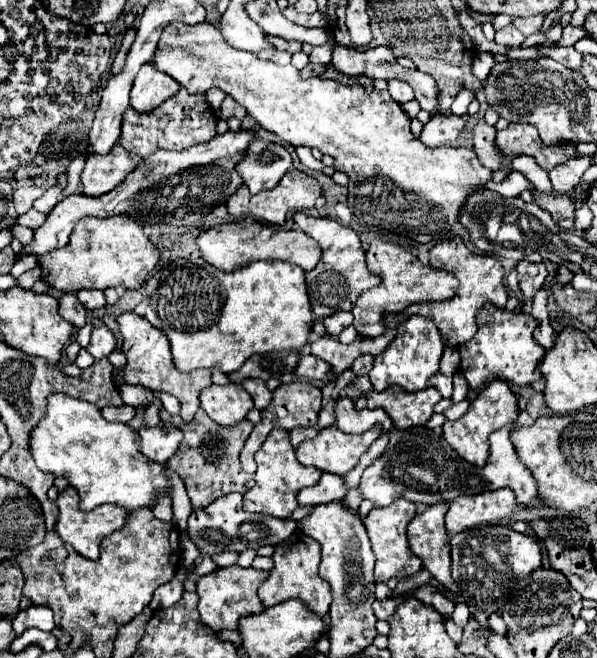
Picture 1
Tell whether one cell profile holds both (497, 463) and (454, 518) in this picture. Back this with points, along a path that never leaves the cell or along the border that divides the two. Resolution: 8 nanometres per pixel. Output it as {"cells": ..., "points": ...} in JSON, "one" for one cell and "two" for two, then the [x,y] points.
{"cells":"two","points":[[448,504],[461,495],[474,495],[485,493],[485,491],[509,488],[515,492],[517,507]]}

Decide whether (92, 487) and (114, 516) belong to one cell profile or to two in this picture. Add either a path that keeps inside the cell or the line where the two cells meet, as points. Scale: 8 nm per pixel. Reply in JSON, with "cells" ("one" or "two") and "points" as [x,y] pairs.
{"cells":"two","points":[[68,486],[74,487],[77,490],[80,497],[80,508],[84,512],[92,511],[107,503],[121,506],[128,512]]}

